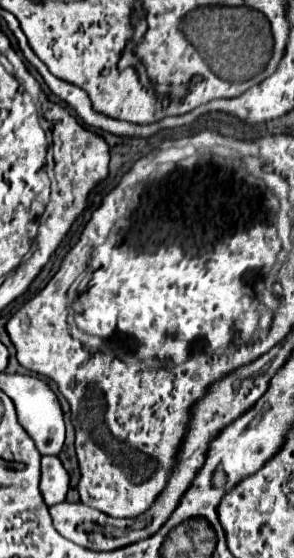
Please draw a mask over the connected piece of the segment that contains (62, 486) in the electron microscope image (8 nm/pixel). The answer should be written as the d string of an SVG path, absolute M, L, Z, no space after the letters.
M42 457L42 477L40 477L40 493L44 503L52 507L54 503L62 503L68 493L68 473L62 467L58 457Z

